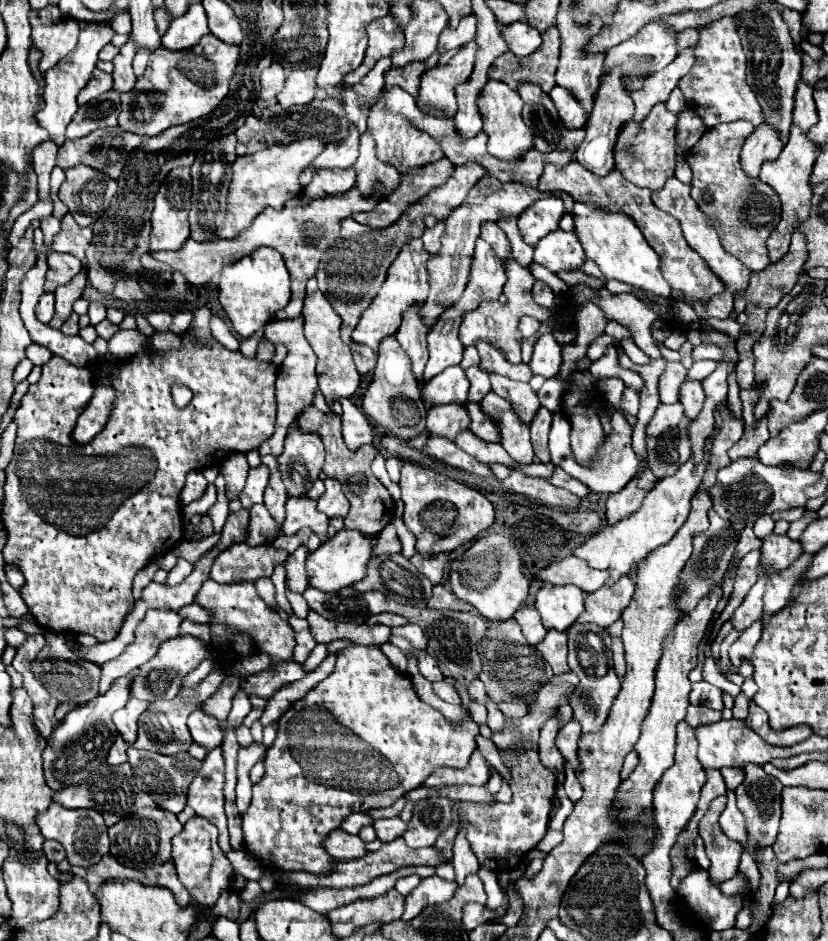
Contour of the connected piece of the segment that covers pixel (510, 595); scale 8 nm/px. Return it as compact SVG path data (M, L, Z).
M488 534L476 540L462 556L452 562L450 586L456 598L474 606L474 610L486 620L502 622L514 616L528 596L530 580L522 572L522 560L510 538L502 534Z

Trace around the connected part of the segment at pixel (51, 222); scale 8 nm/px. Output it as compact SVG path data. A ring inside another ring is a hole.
M50 216L50 218L44 218L44 220L40 220L42 222L42 232L44 232L44 238L46 238L46 246L50 248L52 246L52 238L58 234L58 230L60 230L60 220L58 218L54 218L54 216Z

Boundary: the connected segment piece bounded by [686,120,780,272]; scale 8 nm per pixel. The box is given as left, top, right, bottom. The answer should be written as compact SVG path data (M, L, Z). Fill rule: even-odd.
M745 120L722 123L716 128L710 128L686 154L686 162L694 172L692 198L706 216L714 218L714 228L720 236L722 248L728 254L740 258L744 266L756 272L764 270L770 264L766 240L780 222L780 200L770 186L766 186L758 178L748 178L740 166L740 151L752 132L754 126Z

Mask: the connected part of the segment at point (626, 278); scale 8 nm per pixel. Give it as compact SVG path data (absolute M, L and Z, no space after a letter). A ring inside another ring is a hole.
M576 202L574 224L576 224L574 232L578 234L586 256L598 264L598 268L602 270L606 278L612 278L630 286L638 286L656 298L674 300L672 290L660 270L660 256L648 246L638 226L626 214L612 214L608 210L596 210L588 204Z

